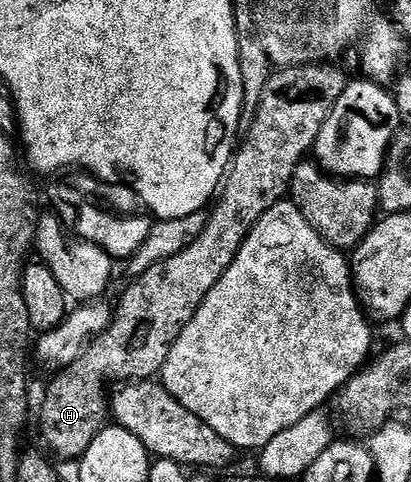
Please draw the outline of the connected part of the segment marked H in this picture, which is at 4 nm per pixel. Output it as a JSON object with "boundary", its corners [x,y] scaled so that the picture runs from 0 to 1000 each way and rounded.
{"boundary":[[[757,131],[686,139],[659,158],[652,180],[642,185],[637,212],[628,216],[623,239],[606,253],[594,282],[569,320],[569,332],[545,376],[545,390],[511,442],[511,454],[496,479],[438,529],[360,554],[307,600],[287,641],[275,643],[268,674],[243,697],[221,707],[217,720],[165,763],[148,768],[122,799],[112,826],[102,832],[102,907],[122,927],[119,938],[141,952],[197,952],[204,936],[224,927],[224,911],[263,880],[263,807],[258,799],[314,795],[319,790],[363,790],[392,776],[409,745],[409,728],[438,703],[438,687],[477,654],[487,629],[535,587],[545,562],[564,554],[599,492],[623,463],[672,421],[698,415],[710,363],[725,340],[762,311],[769,288],[788,255],[810,234],[827,197],[842,187],[847,160],[839,160],[813,131]]]}

